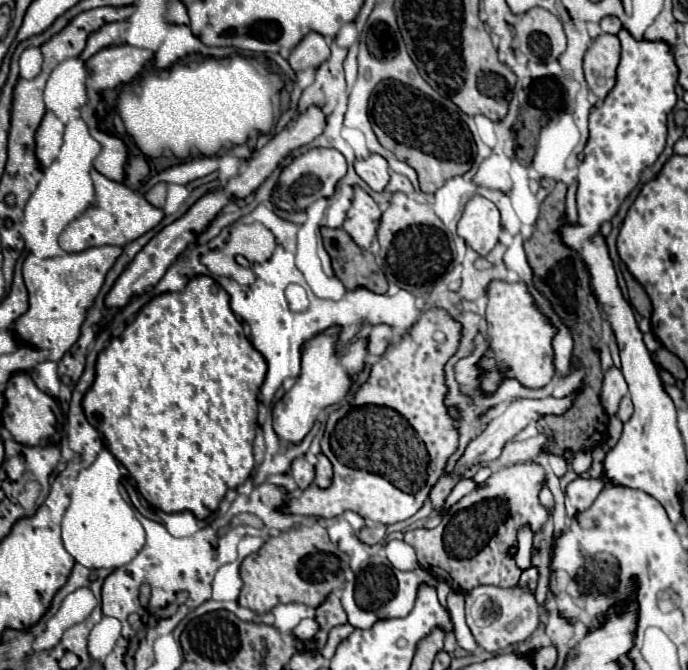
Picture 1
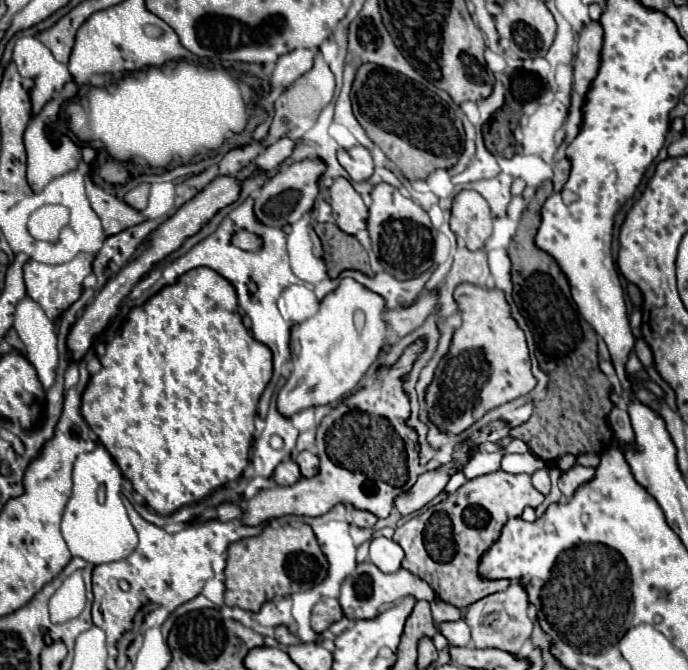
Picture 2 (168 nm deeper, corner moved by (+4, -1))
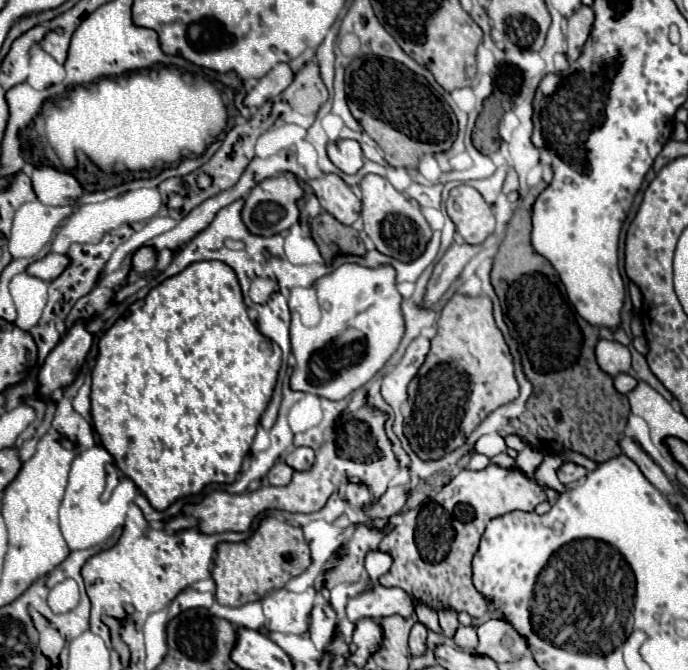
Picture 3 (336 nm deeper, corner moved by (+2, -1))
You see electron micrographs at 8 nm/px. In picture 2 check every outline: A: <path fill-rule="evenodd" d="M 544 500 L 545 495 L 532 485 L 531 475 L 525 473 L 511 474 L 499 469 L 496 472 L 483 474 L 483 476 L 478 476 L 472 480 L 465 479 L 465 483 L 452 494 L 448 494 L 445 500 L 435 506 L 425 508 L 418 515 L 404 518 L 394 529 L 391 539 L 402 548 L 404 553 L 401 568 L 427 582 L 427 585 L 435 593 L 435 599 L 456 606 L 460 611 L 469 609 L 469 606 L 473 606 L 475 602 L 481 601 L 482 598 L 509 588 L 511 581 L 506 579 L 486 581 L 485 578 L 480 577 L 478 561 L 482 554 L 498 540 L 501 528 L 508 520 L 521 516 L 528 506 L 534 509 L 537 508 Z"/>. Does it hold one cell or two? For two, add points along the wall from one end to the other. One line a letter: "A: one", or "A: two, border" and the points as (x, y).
A: one

